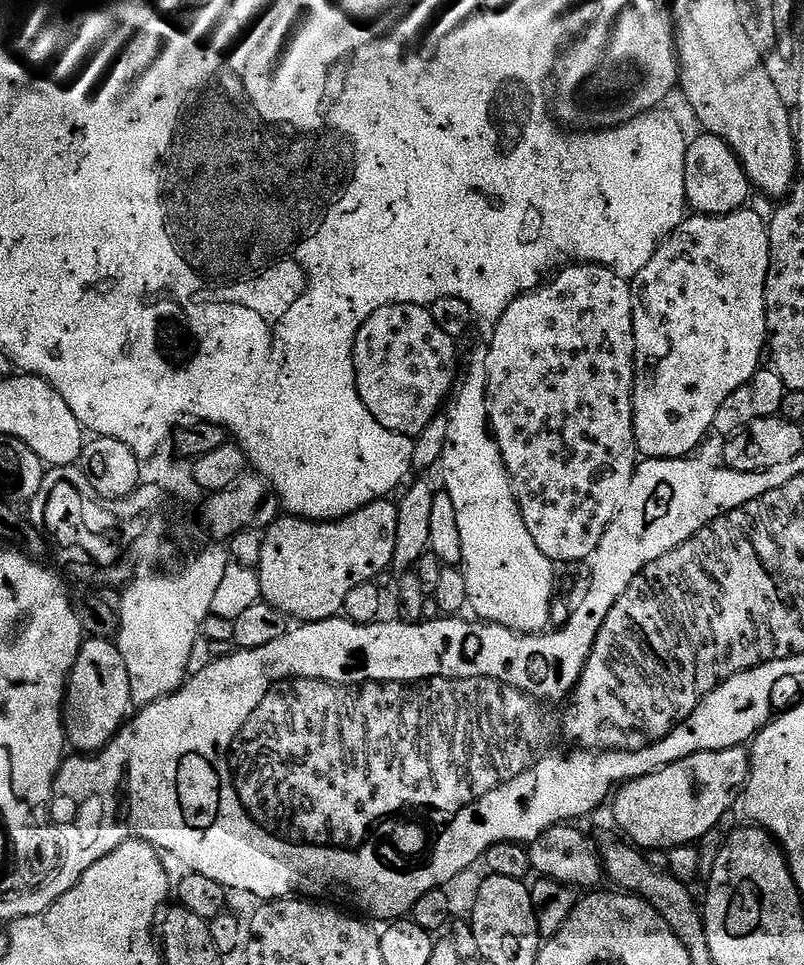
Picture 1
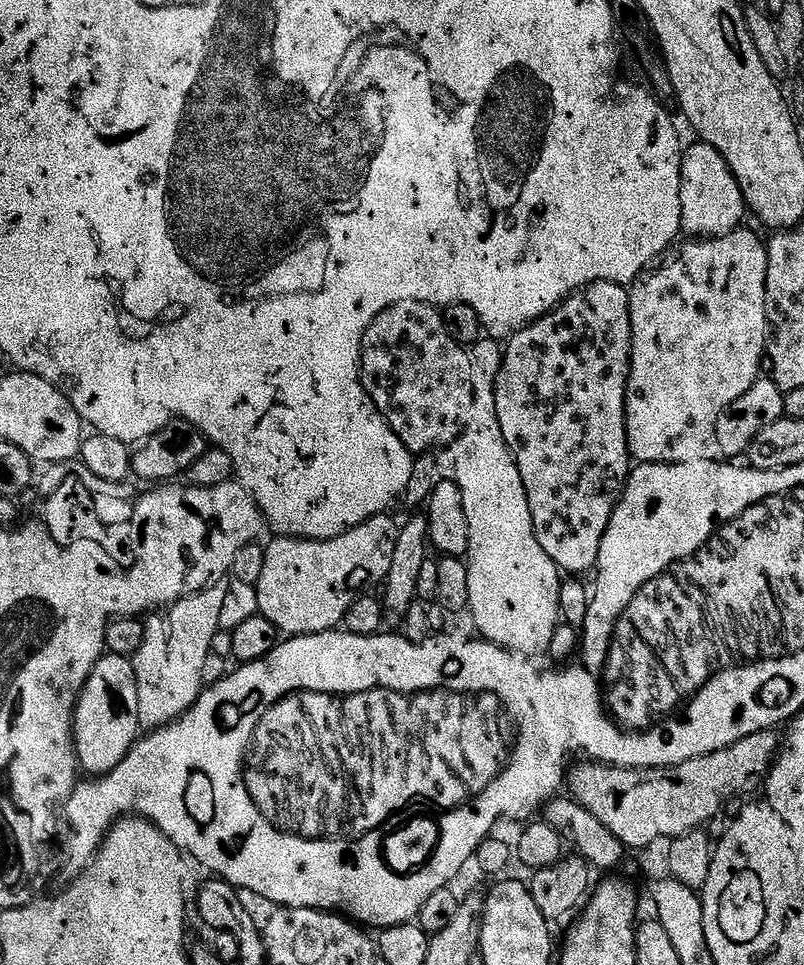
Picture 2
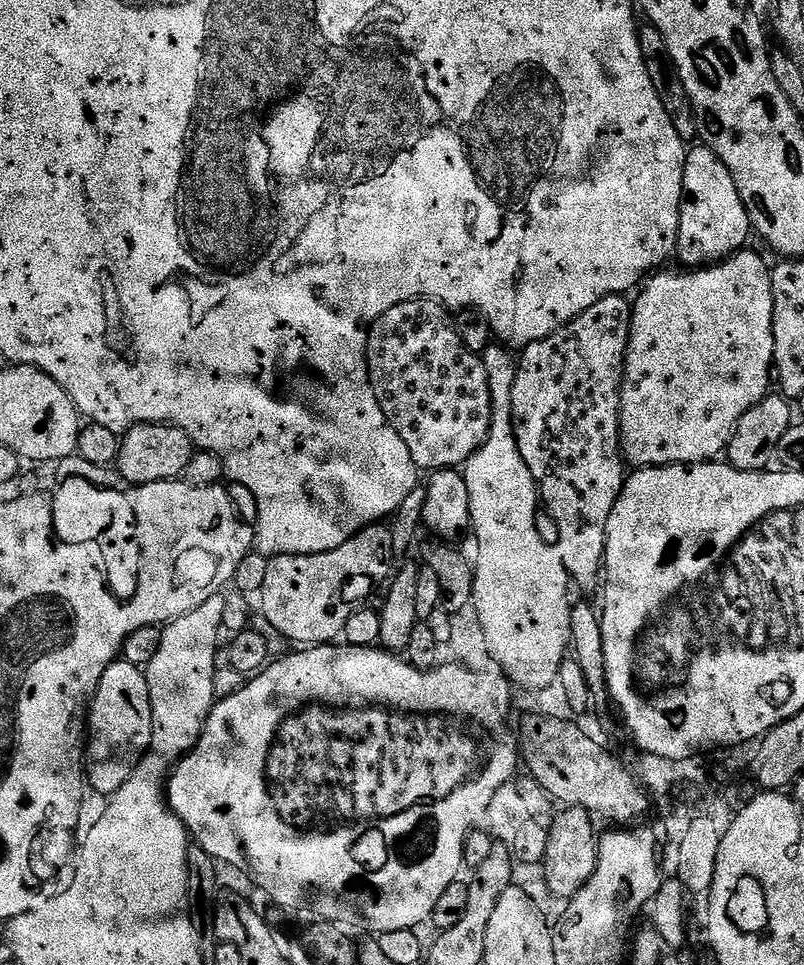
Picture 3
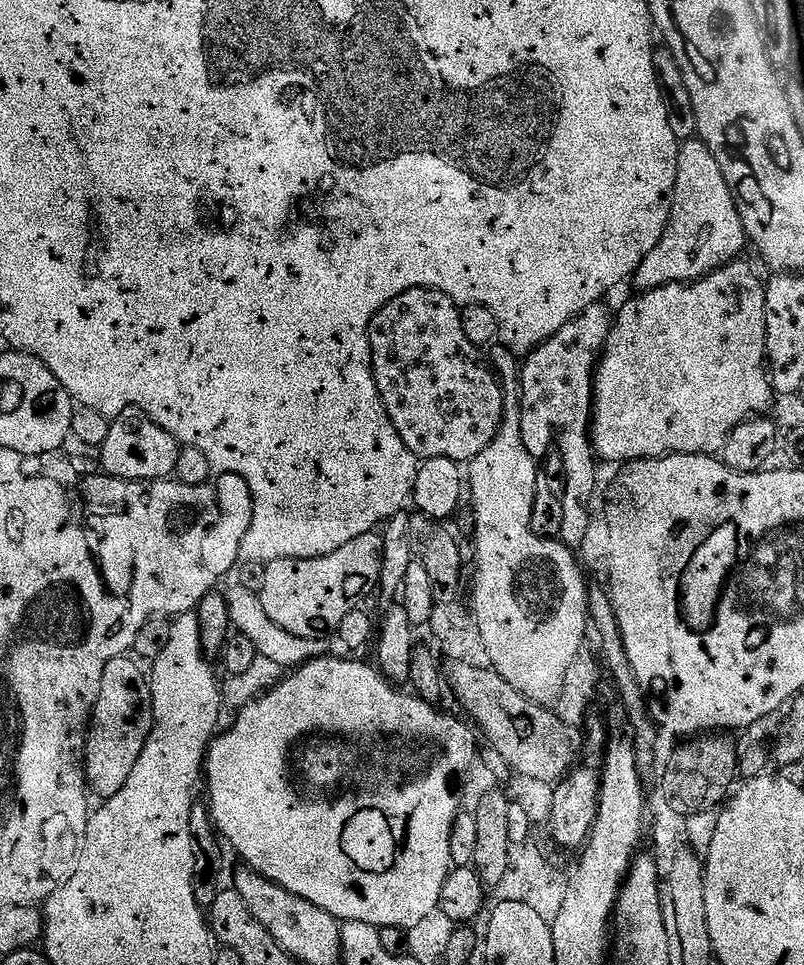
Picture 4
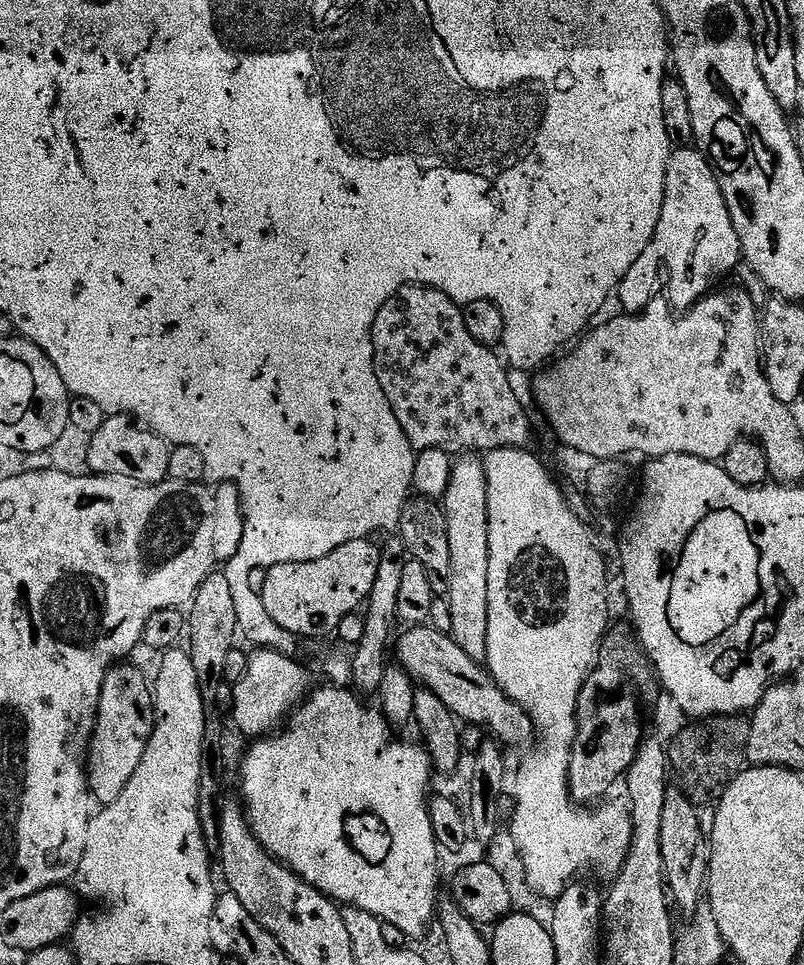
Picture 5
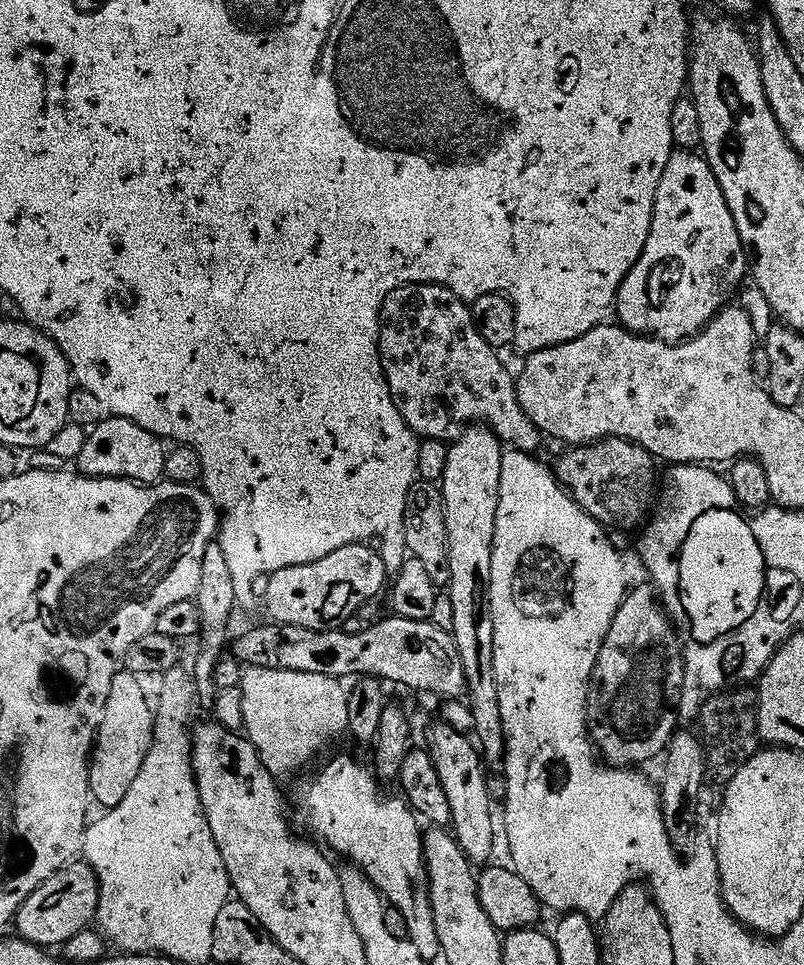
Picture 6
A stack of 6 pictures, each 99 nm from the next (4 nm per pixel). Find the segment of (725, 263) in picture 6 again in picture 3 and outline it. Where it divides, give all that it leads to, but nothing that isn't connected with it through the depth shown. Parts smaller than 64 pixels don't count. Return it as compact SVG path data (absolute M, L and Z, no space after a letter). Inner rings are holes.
M692 146L684 157L681 180L682 199L674 251L684 266L708 266L745 247L744 239L750 236L748 211L738 198L734 178L726 166L711 150Z

